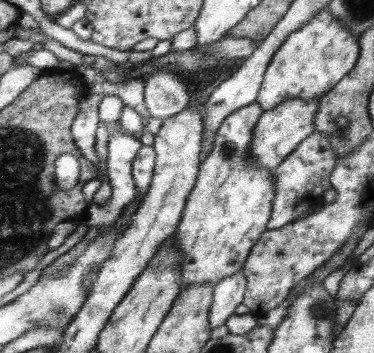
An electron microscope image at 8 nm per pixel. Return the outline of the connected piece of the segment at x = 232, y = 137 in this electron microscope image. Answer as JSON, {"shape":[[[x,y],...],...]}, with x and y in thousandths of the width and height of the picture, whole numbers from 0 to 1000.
{"shape":[[[687,286],[620,320],[583,371],[564,439],[540,462],[529,521],[521,527],[519,547],[508,552],[487,637],[473,657],[479,660],[476,700],[500,720],[500,739],[489,739],[495,762],[487,776],[487,824],[511,816],[513,807],[529,807],[529,802],[580,807],[596,796],[596,788],[658,759],[682,694],[722,652],[735,569],[746,558],[746,530],[738,524],[738,496],[733,493],[738,482],[684,462],[668,433],[693,340],[701,337],[709,317],[711,312]]]}

